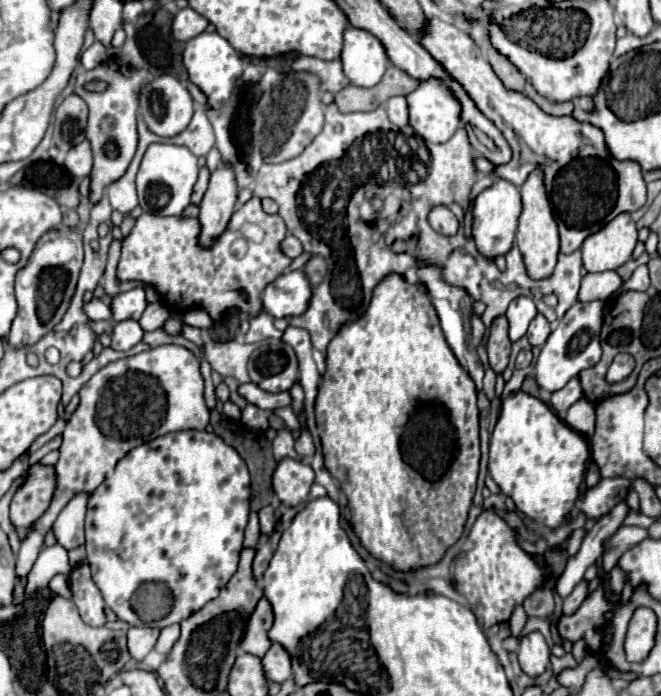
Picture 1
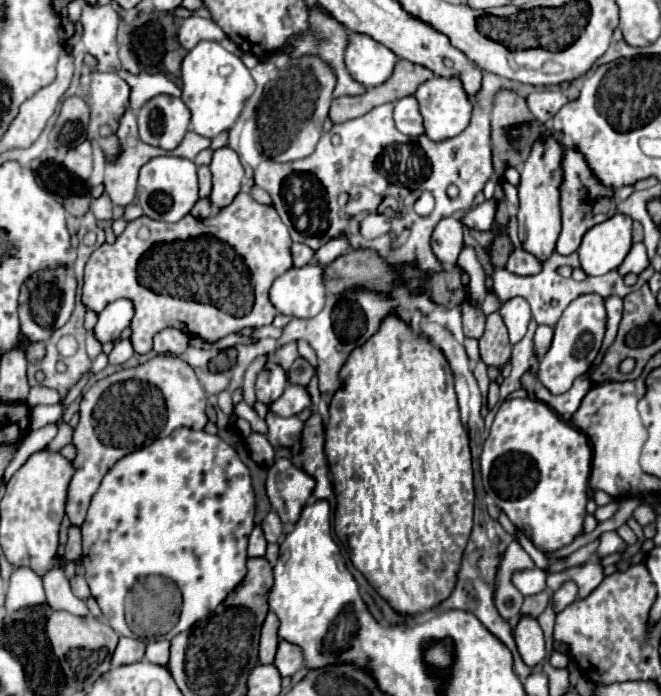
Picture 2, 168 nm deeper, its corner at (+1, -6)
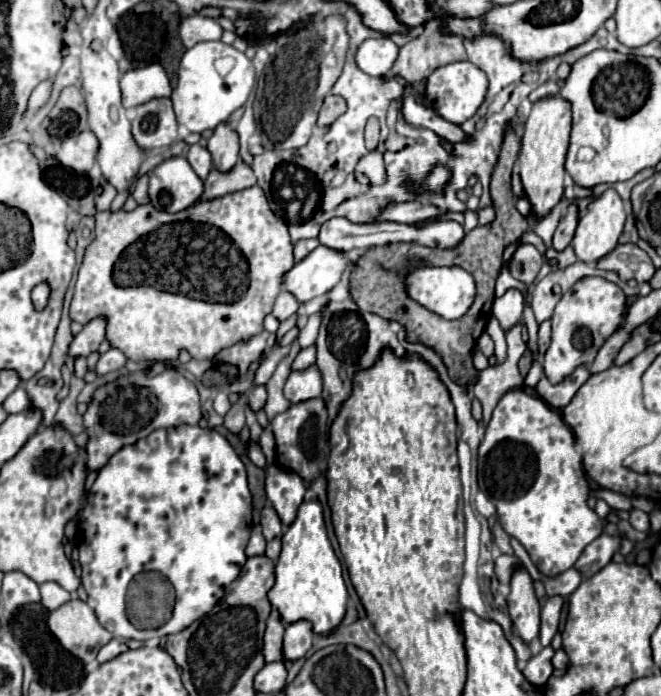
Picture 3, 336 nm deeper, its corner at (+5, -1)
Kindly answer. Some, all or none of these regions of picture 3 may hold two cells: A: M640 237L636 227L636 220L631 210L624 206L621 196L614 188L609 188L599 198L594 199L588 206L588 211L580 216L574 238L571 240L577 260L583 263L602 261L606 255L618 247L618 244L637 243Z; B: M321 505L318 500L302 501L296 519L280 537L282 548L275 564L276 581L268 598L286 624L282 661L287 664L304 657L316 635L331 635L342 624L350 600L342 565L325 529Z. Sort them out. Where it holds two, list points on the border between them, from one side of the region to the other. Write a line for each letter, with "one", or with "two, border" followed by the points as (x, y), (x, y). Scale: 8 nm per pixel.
A: two, border (627, 210), (622, 233), (618, 239), (620, 243)
B: two, border (286, 625), (303, 619), (310, 624), (312, 631), (316, 634)

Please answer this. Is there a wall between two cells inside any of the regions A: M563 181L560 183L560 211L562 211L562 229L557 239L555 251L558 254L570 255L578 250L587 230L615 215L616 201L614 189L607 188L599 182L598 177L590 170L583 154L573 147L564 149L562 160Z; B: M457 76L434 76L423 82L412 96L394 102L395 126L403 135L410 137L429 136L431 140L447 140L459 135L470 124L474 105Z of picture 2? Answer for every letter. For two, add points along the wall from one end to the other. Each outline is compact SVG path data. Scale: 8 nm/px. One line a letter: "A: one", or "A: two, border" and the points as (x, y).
A: one
B: two, border (414, 95), (423, 119), (424, 134)

